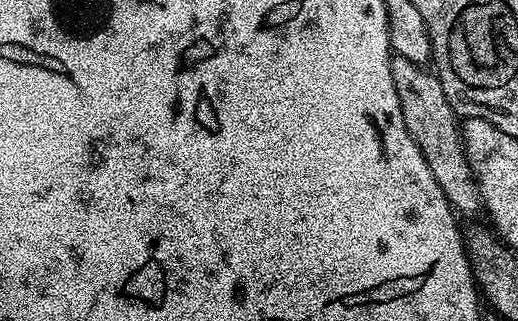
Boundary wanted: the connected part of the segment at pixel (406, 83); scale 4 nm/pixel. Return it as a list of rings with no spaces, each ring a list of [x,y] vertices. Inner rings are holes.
[[[394,56],[391,60],[391,79],[395,79],[395,91],[399,91],[399,107],[403,107],[403,123],[407,123],[411,139],[415,139],[419,151],[423,151],[427,167],[431,167],[431,175],[435,175],[435,183],[443,187],[443,195],[447,195],[450,205],[458,214],[477,212],[480,214],[483,209],[481,188],[473,178],[465,154],[458,115],[451,107],[451,103],[447,103],[447,95],[443,95],[443,87],[436,72],[430,71],[424,65],[411,63],[411,59]]]

